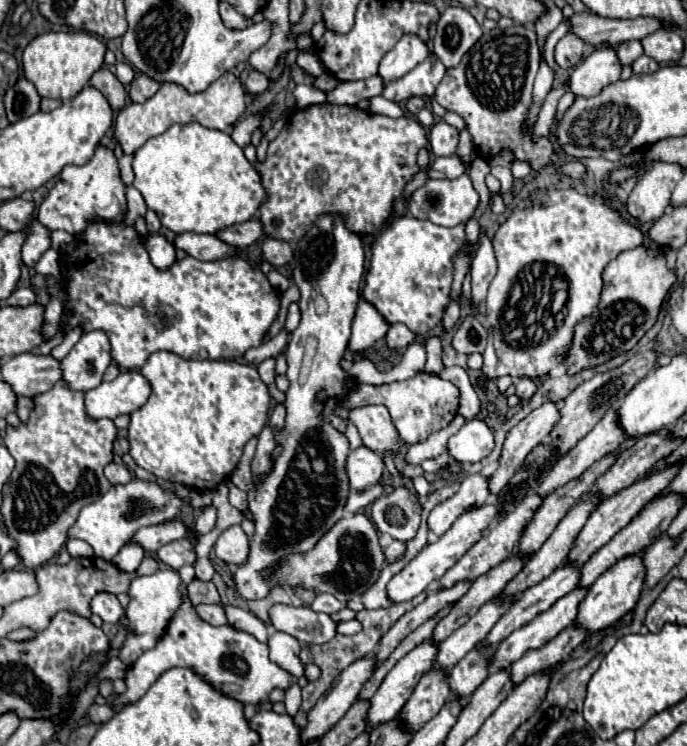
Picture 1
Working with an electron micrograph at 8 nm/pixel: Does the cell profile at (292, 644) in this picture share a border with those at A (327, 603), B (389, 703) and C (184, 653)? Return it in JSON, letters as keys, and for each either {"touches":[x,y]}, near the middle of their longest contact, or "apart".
{"A":"apart","B":"apart","C":{"touches":[277,663]}}

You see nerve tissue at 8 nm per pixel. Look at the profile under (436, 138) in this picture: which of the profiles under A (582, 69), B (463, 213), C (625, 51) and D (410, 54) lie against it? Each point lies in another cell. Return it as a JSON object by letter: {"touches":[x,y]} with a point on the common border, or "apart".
{"A":"apart","B":"apart","C":"apart","D":"apart"}

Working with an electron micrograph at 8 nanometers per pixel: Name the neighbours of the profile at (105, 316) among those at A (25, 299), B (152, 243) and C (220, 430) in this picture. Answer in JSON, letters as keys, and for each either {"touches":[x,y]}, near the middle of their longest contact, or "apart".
{"A":"apart","B":{"touches":[151,260]},"C":{"touches":[187,359]}}

